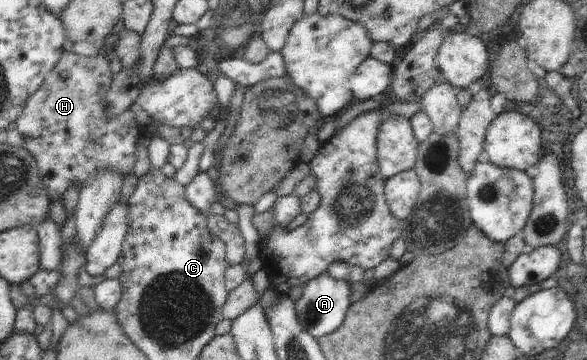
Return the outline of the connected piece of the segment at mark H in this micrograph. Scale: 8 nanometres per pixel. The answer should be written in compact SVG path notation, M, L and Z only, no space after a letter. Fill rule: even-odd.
M65 52L54 69L46 76L42 86L26 100L24 108L16 121L18 132L24 136L25 150L35 157L38 174L46 186L50 204L62 200L67 188L78 184L80 190L98 174L98 170L112 170L124 178L132 174L136 163L136 143L140 137L140 128L135 119L135 108L128 108L116 118L106 116L106 94L112 86L113 76L110 62L102 55L78 55Z

